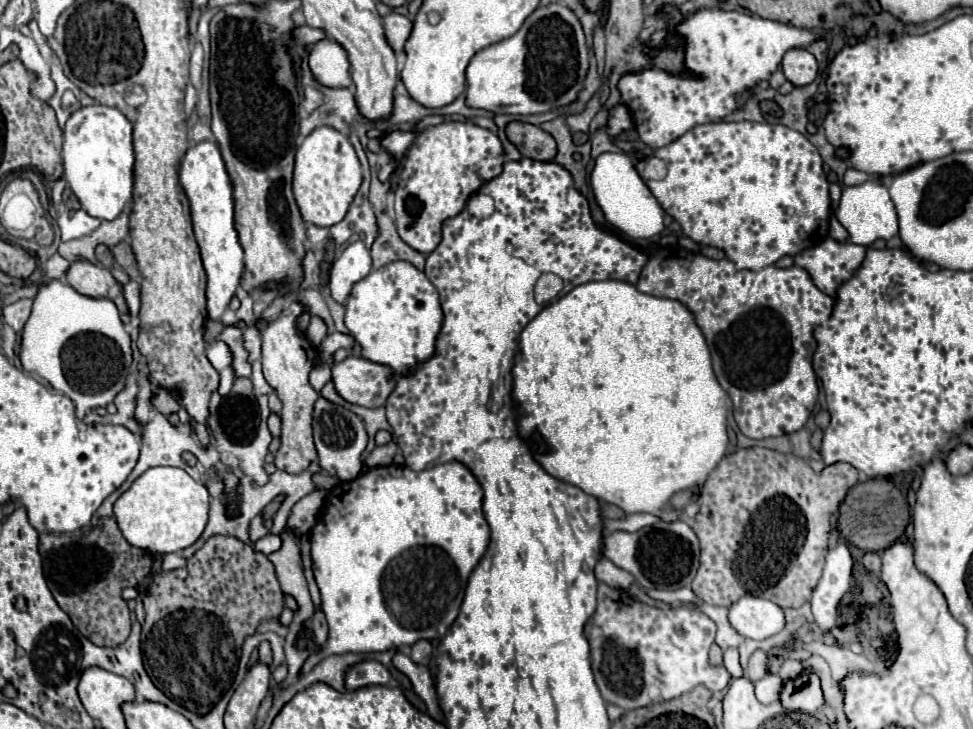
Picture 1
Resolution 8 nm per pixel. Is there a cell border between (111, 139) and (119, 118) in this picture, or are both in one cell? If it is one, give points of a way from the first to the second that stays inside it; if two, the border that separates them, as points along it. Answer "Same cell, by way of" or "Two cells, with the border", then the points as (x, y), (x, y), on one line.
Same cell, by way of (117, 129)

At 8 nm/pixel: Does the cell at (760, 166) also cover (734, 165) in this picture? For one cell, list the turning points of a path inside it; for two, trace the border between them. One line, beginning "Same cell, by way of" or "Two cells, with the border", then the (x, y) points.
Same cell, by way of (745, 168)

